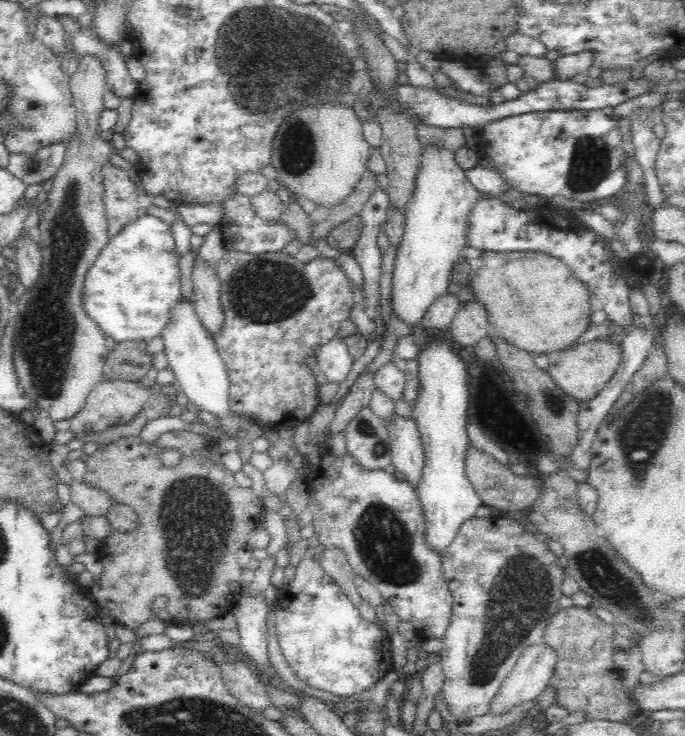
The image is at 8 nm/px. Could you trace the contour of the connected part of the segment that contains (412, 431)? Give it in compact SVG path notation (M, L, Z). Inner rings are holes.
M394 413L393 419L386 421L385 425L390 437L392 464L396 467L396 471L406 476L406 481L416 491L425 464L417 422Z

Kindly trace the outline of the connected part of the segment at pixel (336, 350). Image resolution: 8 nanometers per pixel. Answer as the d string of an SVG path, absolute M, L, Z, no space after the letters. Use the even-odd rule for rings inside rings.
M342 337L328 342L317 356L317 364L324 376L332 384L339 384L347 379L353 366L352 356L348 353Z

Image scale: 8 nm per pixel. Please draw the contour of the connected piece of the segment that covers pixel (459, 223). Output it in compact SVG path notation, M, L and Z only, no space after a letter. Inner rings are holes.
M424 148L422 164L415 176L413 195L405 208L405 229L394 258L391 308L403 324L415 331L426 311L444 293L453 263L467 246L466 222L470 210L480 200L480 191L468 181L466 170L454 161L452 149Z

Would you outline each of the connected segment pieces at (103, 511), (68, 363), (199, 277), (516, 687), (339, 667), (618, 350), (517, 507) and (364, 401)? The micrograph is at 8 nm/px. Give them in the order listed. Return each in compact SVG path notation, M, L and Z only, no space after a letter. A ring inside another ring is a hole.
M73 480L69 489L71 502L78 504L84 515L106 517L109 508L114 504L114 500L104 489L86 485L85 482Z
M83 55L82 60L72 75L69 76L69 85L73 94L73 103L78 121L77 132L72 135L66 150L66 160L61 164L52 180L52 188L47 198L46 210L39 218L39 232L41 255L41 278L38 278L33 289L28 289L17 301L19 317L12 332L13 336L13 364L15 374L19 381L19 388L24 395L36 401L37 406L52 420L56 422L62 419L71 419L84 408L88 402L90 392L96 384L102 381L102 368L106 365L109 351L106 348L107 338L101 332L97 323L87 316L82 306L82 286L84 286L85 274L94 260L98 258L102 248L109 240L106 233L106 211L102 201L102 169L108 161L113 145L100 140L98 122L104 108L104 91L106 88L105 72L94 55Z
M198 258L191 276L193 282L194 311L213 342L222 329L226 315L219 302L220 282L216 269Z
M542 643L527 646L517 660L512 672L504 679L502 686L493 698L493 702L490 702L486 714L503 715L510 712L514 706L534 700L547 687L548 680L553 675L554 666L556 666L554 649Z
M308 550L306 556L302 559L302 562L296 567L296 573L292 582L286 588L286 595L282 598L281 606L275 613L275 626L276 626L276 637L280 646L281 653L284 655L286 662L288 662L292 672L298 676L298 680L302 680L304 684L308 686L314 686L318 690L324 690L324 692L330 692L335 694L337 697L341 696L352 696L352 694L358 694L363 690L368 690L373 687L375 682L378 682L386 673L390 672L393 668L393 654L391 649L391 639L381 629L378 629L376 623L366 620L361 614L357 607L351 603L348 596L343 592L342 587L333 579L330 575L326 574L326 571L322 569L321 563L313 560L310 557L311 552Z
M592 341L578 344L573 350L554 351L547 356L550 364L546 372L552 381L566 396L580 402L595 398L606 387L618 370L623 358L623 349L619 344Z
M469 441L468 443L469 448L465 458L465 475L466 478L469 478L483 504L495 506L502 511L511 511L518 515L529 510L541 493L543 483L531 477L530 474L522 477L512 473L500 461L496 461L496 458L492 457L492 455L476 449L473 442Z
M368 368L363 370L358 375L354 384L347 392L346 400L340 404L336 409L335 416L331 423L328 425L330 436L344 430L348 422L360 412L364 407L369 406L372 394L376 392L377 387L374 383L376 372L368 371Z

